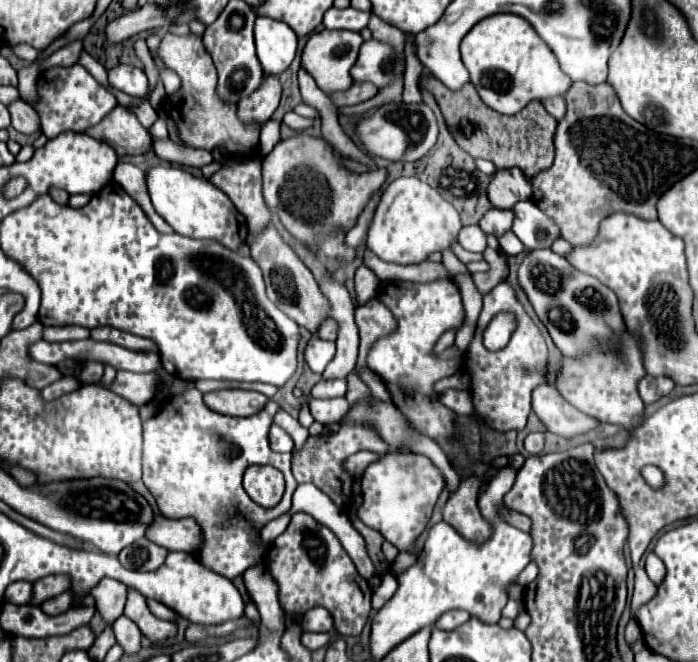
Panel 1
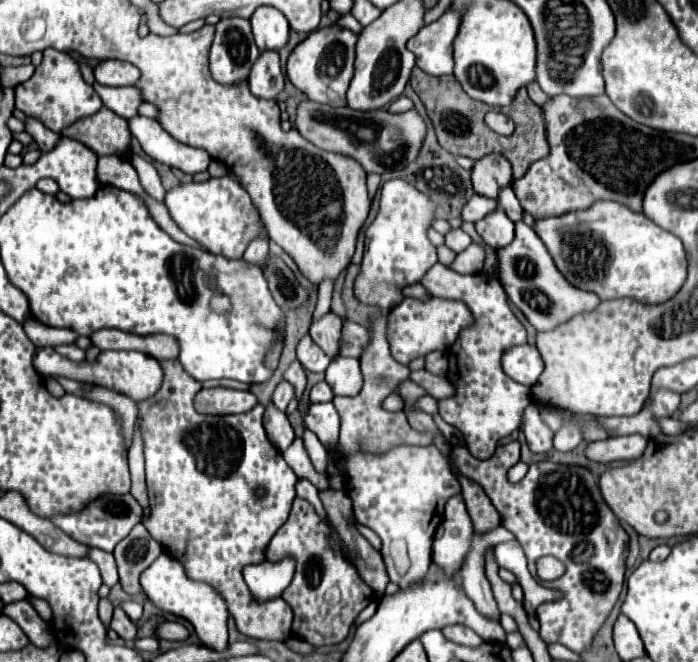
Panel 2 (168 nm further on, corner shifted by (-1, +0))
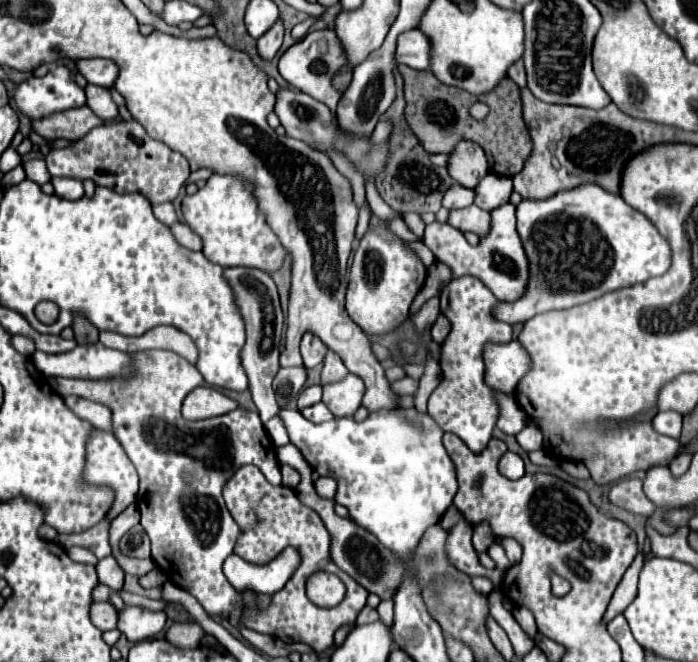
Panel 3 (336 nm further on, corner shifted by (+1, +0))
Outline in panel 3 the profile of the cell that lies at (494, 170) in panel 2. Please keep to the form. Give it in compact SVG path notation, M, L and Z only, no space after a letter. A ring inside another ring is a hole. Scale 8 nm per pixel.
M459 141L457 149L449 153L447 161L449 175L463 187L473 189L481 177L485 177L491 169L483 149L473 141Z

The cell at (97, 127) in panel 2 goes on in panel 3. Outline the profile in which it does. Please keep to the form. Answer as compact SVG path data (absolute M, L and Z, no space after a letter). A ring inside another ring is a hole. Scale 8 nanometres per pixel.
M89 107L67 109L65 113L55 113L53 117L45 117L41 121L31 121L33 131L47 141L53 141L59 137L77 141L97 125L103 125L103 121Z

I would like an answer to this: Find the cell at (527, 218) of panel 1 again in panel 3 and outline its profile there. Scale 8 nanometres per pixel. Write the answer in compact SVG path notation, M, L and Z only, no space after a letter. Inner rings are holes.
M489 173L487 177L483 177L477 183L477 187L473 191L475 191L475 205L485 211L491 211L509 201L509 195L513 191L511 177L501 177L501 175Z

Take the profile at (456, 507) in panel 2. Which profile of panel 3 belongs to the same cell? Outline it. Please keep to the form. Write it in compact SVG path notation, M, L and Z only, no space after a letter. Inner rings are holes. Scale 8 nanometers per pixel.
M461 519L451 531L449 531L449 539L447 539L447 555L449 555L449 561L463 573L467 575L485 575L489 577L497 587L503 579L503 573L499 569L485 569L479 559L477 559L477 551L473 549L471 545L471 533L473 533L473 527Z

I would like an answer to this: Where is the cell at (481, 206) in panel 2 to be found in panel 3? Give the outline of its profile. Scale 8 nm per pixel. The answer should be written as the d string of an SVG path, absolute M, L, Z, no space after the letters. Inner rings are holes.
M453 185L445 191L445 197L443 197L445 209L463 209L463 207L469 207L469 205L473 205L473 189Z

